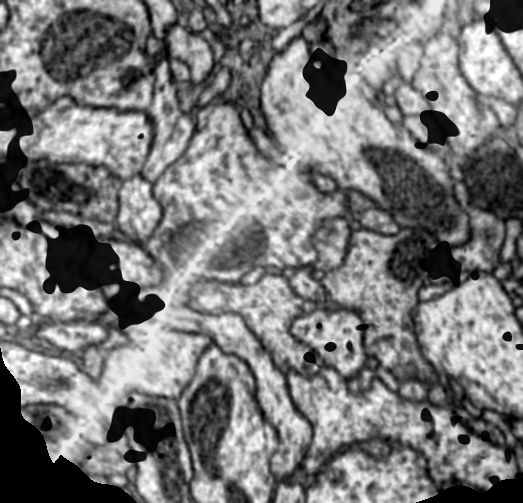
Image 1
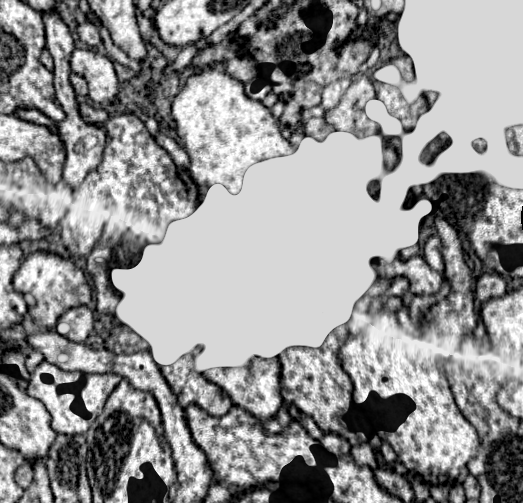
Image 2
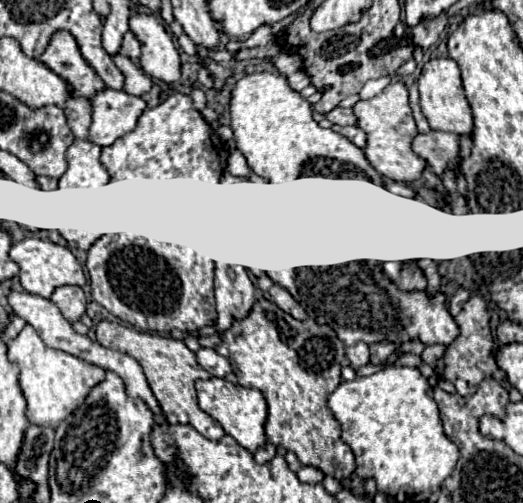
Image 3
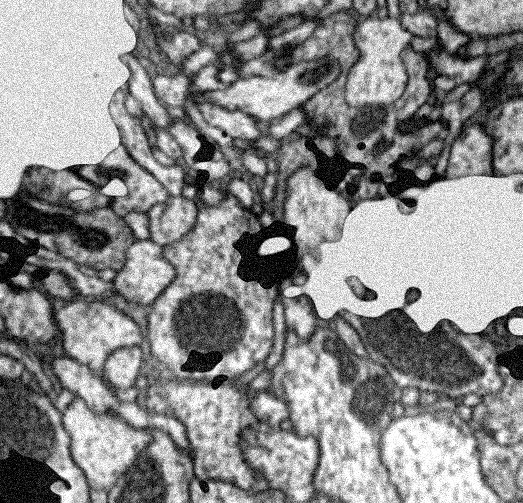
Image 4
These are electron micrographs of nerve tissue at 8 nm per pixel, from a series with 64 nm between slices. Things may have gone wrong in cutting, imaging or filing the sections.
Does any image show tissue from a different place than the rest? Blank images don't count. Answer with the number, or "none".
none

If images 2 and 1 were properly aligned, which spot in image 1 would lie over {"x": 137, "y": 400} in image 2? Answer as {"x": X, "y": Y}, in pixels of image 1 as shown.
{"x": 231, "y": 363}

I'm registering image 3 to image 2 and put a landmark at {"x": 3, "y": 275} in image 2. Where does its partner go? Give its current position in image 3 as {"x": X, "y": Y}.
{"x": 1, "y": 246}

